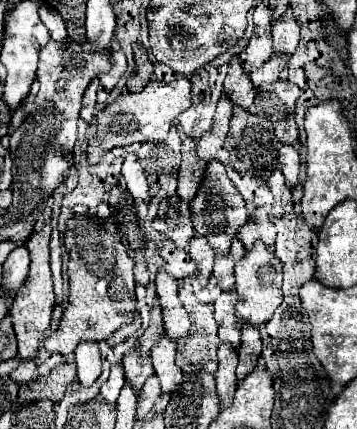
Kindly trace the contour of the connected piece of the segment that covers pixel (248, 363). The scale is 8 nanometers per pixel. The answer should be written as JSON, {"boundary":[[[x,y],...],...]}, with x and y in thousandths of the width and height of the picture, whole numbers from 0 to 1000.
{"boundary":[[[678,762],[678,804],[667,814],[672,846],[667,846],[667,865],[661,865],[667,888],[678,888],[678,879],[723,851],[728,823],[734,823],[728,776],[711,772],[711,762]]]}

